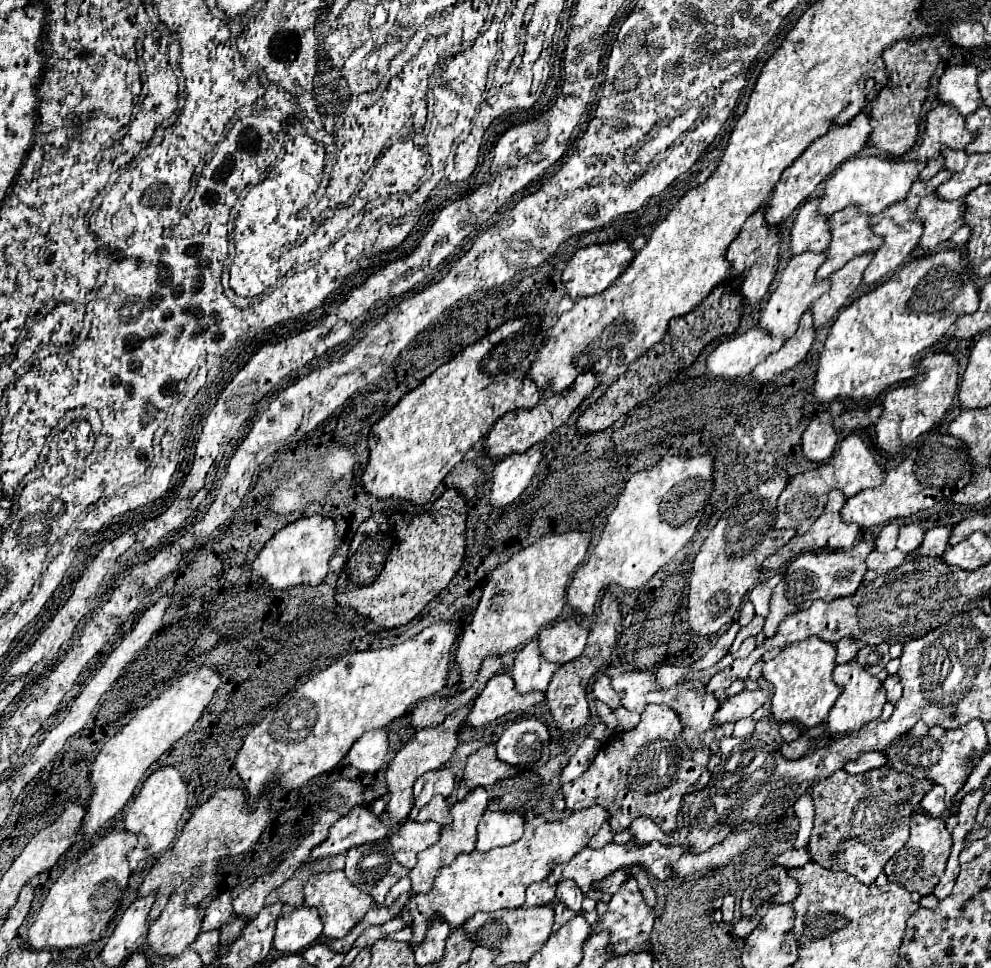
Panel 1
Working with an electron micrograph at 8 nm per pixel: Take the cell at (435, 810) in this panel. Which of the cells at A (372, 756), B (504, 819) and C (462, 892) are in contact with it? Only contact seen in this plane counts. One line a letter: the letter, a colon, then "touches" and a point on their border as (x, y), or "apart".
A: apart
B: apart
C: apart

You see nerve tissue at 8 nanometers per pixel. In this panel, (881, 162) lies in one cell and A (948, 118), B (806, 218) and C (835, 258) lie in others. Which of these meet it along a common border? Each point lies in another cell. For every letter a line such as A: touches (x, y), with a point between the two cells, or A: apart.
A: touches (923, 167)
B: touches (819, 210)
C: touches (852, 206)

